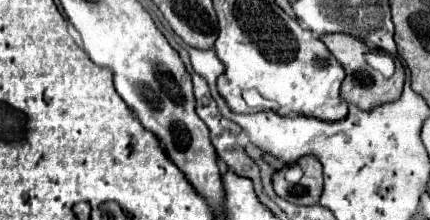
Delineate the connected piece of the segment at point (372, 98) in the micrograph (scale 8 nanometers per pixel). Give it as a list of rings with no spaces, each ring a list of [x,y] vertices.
[[[322,34],[320,36],[322,42],[326,44],[326,48],[330,50],[330,54],[342,64],[344,72],[346,72],[346,78],[342,82],[342,100],[344,102],[356,102],[358,108],[362,110],[372,110],[376,106],[382,106],[386,102],[394,102],[396,98],[400,98],[402,94],[402,88],[404,88],[404,80],[406,80],[406,72],[404,72],[404,66],[400,64],[400,60],[396,58],[396,72],[392,78],[384,78],[380,72],[372,70],[364,58],[362,58],[362,52],[366,48],[364,40],[356,40],[356,36],[350,36],[350,34]]]

